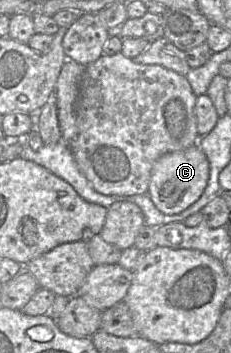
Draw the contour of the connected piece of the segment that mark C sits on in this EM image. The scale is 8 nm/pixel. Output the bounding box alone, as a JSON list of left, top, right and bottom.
[148,144,209,214]

